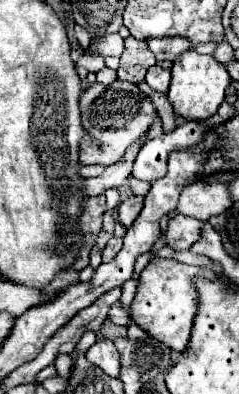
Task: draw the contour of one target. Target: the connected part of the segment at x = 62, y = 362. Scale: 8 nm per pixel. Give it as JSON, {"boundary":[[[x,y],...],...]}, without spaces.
{"boundary":[[[61,354],[61,356],[55,360],[57,374],[59,374],[59,376],[63,376],[63,378],[69,378],[71,366],[73,366],[73,360],[71,360],[71,356],[69,356],[69,354]]]}

